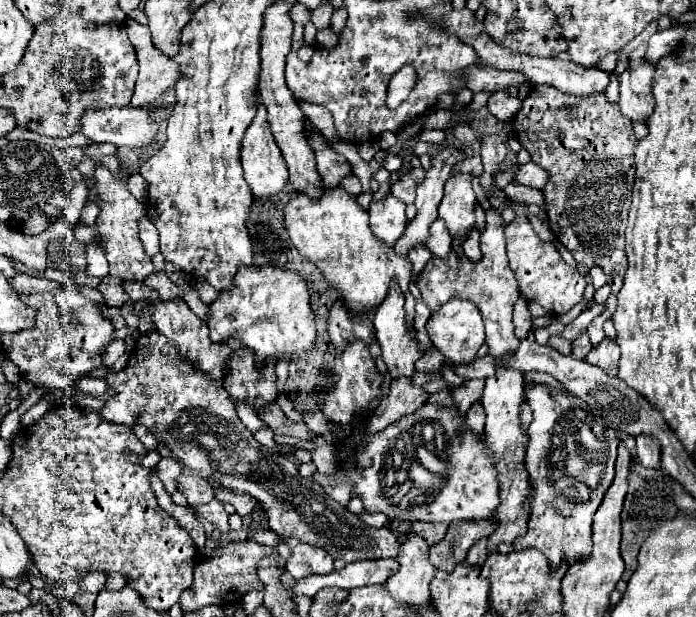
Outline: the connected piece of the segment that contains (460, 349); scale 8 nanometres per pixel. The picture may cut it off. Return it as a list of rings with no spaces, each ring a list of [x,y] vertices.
[[[450,299],[438,311],[434,311],[426,323],[426,331],[430,335],[432,345],[454,365],[468,365],[476,359],[480,345],[484,343],[484,323],[474,303],[466,299]]]

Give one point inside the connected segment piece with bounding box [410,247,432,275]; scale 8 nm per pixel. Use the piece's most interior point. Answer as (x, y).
(421, 254)

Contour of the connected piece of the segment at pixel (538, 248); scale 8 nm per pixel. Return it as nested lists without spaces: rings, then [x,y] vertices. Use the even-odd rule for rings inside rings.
[[[516,217],[510,225],[504,227],[504,237],[506,237],[506,249],[508,249],[508,259],[510,259],[510,269],[514,271],[520,293],[528,301],[536,301],[544,309],[552,311],[554,315],[564,315],[568,313],[578,301],[582,301],[586,288],[586,281],[580,275],[576,267],[570,267],[556,247],[552,243],[540,241],[536,231],[532,229],[530,221],[526,217]]]

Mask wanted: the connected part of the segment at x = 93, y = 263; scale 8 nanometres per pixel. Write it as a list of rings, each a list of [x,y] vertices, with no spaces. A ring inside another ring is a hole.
[[[100,233],[96,237],[96,241],[86,245],[86,261],[88,261],[88,265],[86,265],[84,273],[88,277],[100,277],[102,279],[102,277],[108,275],[108,263],[106,263],[106,257],[104,257],[102,249],[98,247],[98,239],[100,239]]]

